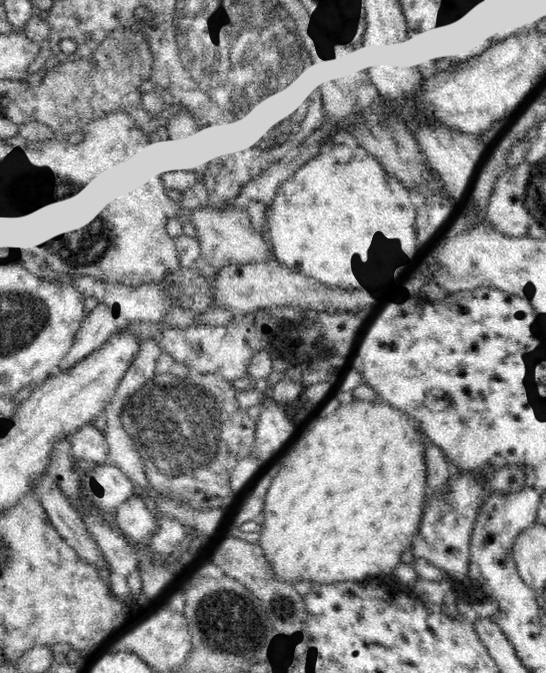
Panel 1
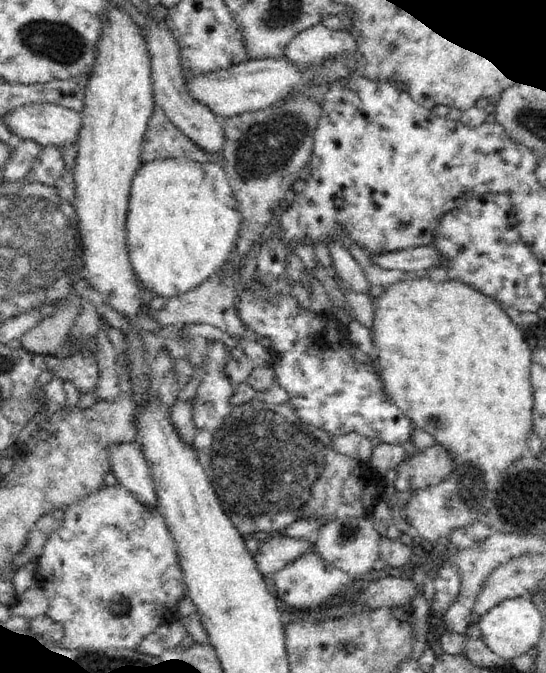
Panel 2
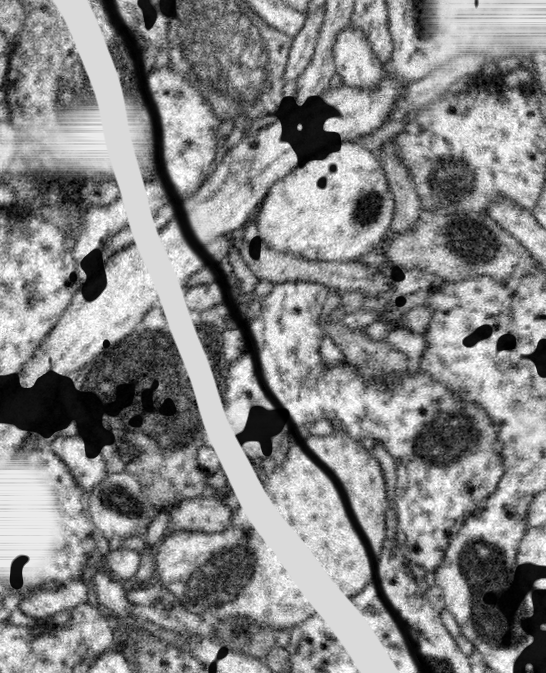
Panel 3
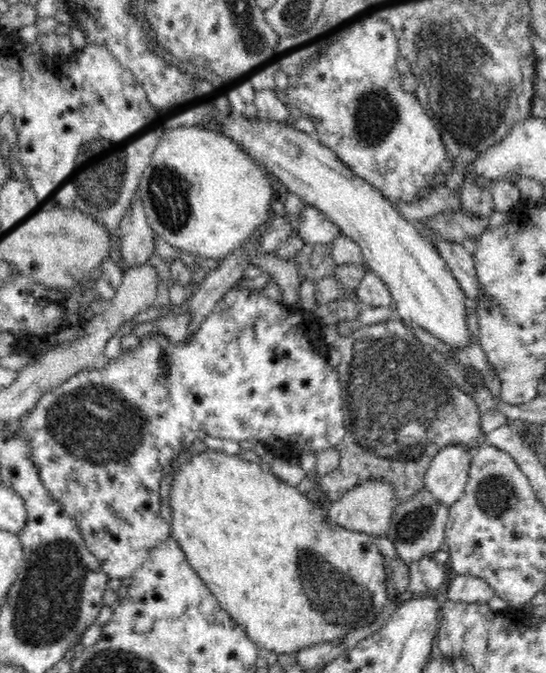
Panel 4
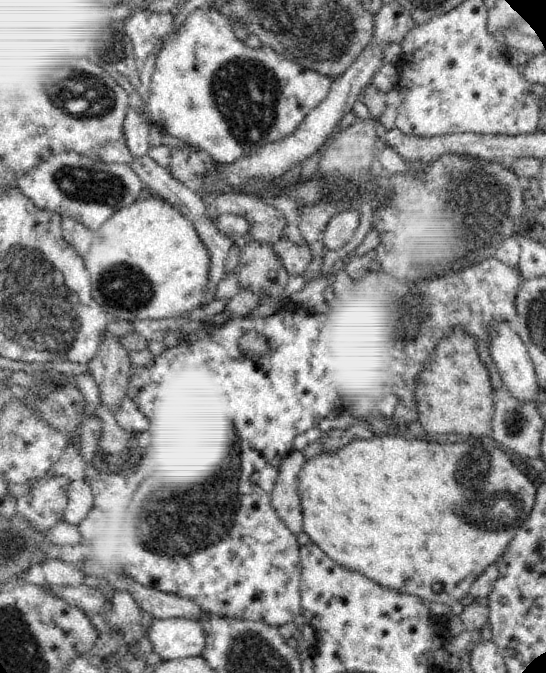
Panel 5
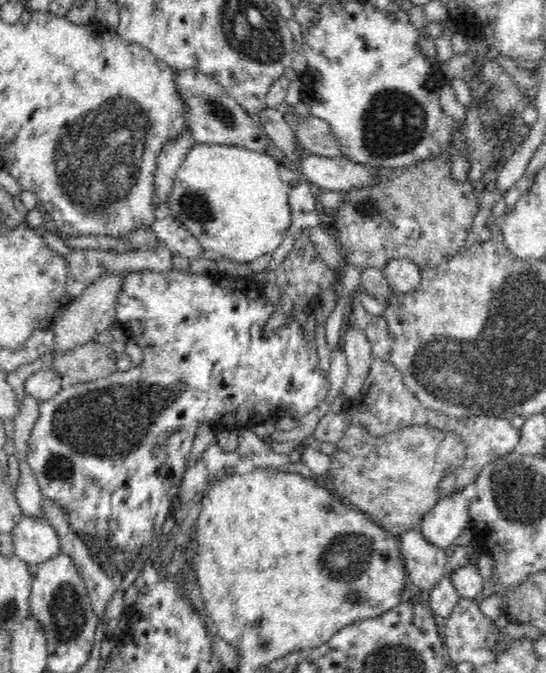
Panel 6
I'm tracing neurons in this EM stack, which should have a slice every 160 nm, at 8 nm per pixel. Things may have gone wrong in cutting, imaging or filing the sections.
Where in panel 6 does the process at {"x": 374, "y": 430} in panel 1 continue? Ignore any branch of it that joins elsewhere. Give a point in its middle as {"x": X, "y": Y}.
{"x": 294, "y": 566}

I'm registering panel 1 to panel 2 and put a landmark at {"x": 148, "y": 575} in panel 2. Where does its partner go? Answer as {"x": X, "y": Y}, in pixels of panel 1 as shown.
{"x": 20, "y": 352}

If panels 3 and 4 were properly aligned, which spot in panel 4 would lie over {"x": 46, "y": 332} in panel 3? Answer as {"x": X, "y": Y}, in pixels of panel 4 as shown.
{"x": 485, "y": 339}

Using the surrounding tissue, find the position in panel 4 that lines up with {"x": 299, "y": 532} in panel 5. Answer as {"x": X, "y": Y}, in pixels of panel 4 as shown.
{"x": 180, "y": 514}

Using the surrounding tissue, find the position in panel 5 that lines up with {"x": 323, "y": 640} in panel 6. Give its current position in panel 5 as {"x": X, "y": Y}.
{"x": 503, "y": 562}

